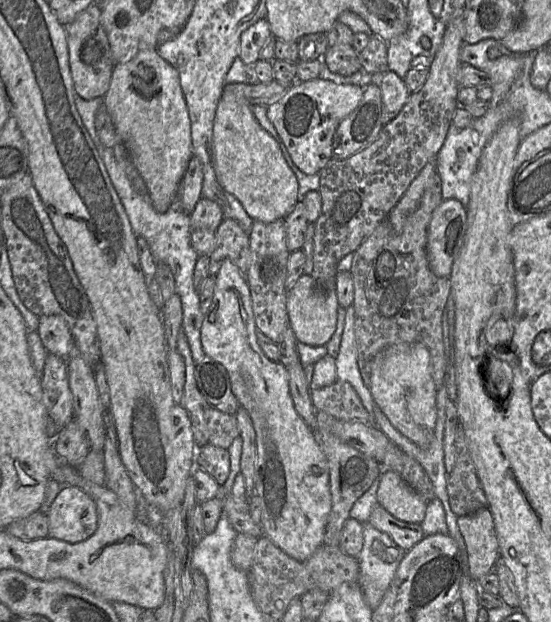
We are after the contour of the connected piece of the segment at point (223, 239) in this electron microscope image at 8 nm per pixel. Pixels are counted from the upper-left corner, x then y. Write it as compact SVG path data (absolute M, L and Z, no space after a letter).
M224 217L215 234L216 246L209 255L211 262L218 265L228 259L240 269L246 278L250 266L249 233L235 220Z

